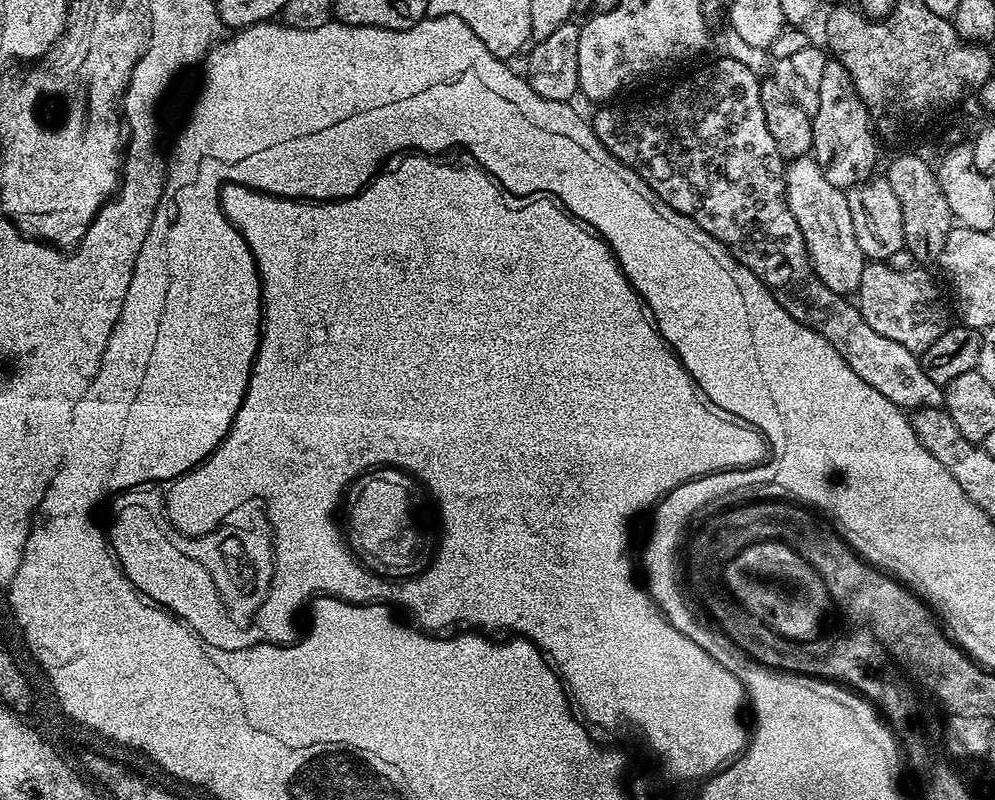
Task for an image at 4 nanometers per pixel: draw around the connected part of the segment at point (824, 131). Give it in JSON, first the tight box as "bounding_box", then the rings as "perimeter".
{"bounding_box":[812,59,878,190],"perimeter":[[[829,59],[825,73],[822,74],[819,106],[812,119],[812,129],[813,157],[834,186],[848,190],[859,182],[867,181],[874,174],[878,148],[872,119],[867,106],[858,97],[853,79],[839,59]]]}

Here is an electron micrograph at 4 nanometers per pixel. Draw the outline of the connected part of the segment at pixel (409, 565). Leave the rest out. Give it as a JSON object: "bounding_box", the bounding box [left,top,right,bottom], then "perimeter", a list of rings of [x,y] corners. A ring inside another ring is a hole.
{"bounding_box":[348,466,442,580],"perimeter":[[[381,466],[367,473],[360,486],[360,497],[356,500],[352,521],[348,524],[349,530],[352,531],[350,544],[360,563],[385,576],[387,580],[403,580],[405,576],[416,576],[419,572],[425,571],[440,546],[442,518],[439,511],[430,503],[424,485],[415,476],[409,476],[400,468]]]}

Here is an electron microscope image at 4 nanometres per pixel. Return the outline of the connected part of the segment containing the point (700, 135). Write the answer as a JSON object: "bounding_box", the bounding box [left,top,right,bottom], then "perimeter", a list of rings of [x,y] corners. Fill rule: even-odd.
{"bounding_box":[590,56,944,410],"perimeter":[[[728,56],[725,60],[716,60],[713,64],[698,69],[693,76],[686,77],[677,88],[670,89],[661,100],[656,100],[653,104],[636,104],[633,108],[597,107],[600,109],[597,110],[596,117],[591,117],[590,123],[593,130],[596,131],[596,137],[602,142],[602,146],[606,146],[606,150],[610,150],[610,154],[614,154],[614,158],[618,158],[620,163],[625,164],[627,168],[633,168],[637,176],[641,176],[647,184],[651,184],[658,194],[658,198],[662,198],[662,202],[666,202],[671,208],[682,213],[683,216],[688,216],[699,228],[706,230],[706,234],[710,234],[718,242],[722,242],[732,257],[738,262],[742,262],[742,266],[749,268],[772,291],[781,306],[794,319],[810,326],[810,330],[822,334],[822,338],[826,338],[826,342],[830,342],[830,346],[834,346],[834,350],[838,350],[838,354],[842,354],[842,358],[846,358],[846,366],[850,366],[850,370],[854,370],[854,374],[858,374],[858,378],[862,378],[862,382],[866,382],[866,386],[874,386],[874,390],[878,390],[878,394],[890,398],[890,402],[894,402],[899,408],[905,410],[941,407],[944,403],[944,389],[941,385],[930,382],[930,378],[926,378],[926,370],[922,370],[920,365],[920,356],[906,350],[906,346],[898,346],[898,342],[876,333],[871,326],[866,326],[866,322],[860,316],[859,307],[853,301],[851,304],[851,299],[848,296],[840,296],[834,290],[830,290],[826,286],[826,282],[822,282],[822,278],[818,278],[812,260],[808,257],[808,247],[802,238],[802,230],[798,230],[798,222],[794,222],[794,214],[790,214],[790,206],[786,199],[788,188],[784,185],[786,161],[780,155],[778,146],[774,146],[774,138],[770,134],[770,129],[766,127],[766,114],[762,114],[760,82],[761,77],[756,76],[755,70],[750,65],[743,64],[742,61]]]}

